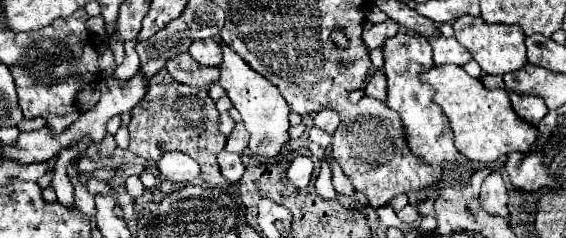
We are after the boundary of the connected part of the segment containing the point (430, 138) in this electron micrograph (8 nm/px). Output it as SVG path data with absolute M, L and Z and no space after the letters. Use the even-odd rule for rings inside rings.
M399 28L399 32L385 40L385 64L383 64L383 72L387 76L387 106L395 112L399 112L405 132L407 132L407 140L411 146L411 152L419 158L423 158L427 164L433 166L443 166L443 162L453 162L455 168L461 172L457 180L453 180L453 186L465 188L469 184L471 178L471 162L467 162L467 158L463 158L455 146L453 146L453 132L449 130L449 122L447 116L443 114L443 110L439 110L439 106L433 102L433 90L431 86L427 86L425 82L419 80L419 76L427 70L433 68L431 62L431 46L427 42L425 36L415 34L409 28Z

